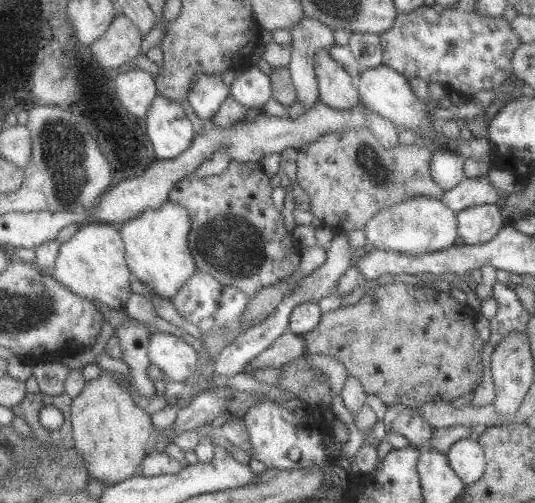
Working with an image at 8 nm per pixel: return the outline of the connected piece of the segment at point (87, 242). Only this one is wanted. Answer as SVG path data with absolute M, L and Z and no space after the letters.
M87 222L68 241L61 243L53 277L73 293L94 300L100 306L124 310L132 293L130 280L133 278L125 256L126 249L120 226Z

